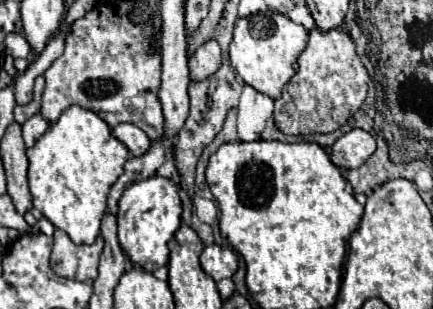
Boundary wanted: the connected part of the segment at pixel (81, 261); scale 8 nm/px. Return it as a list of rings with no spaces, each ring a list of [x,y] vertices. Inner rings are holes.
[[[56,229],[50,257],[52,271],[60,277],[76,281],[94,281],[98,273],[98,257],[102,253],[102,247],[102,237],[98,237],[92,245],[74,245],[62,229]]]

